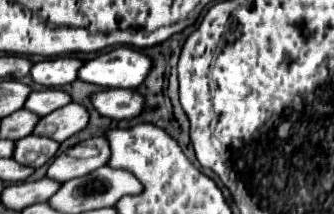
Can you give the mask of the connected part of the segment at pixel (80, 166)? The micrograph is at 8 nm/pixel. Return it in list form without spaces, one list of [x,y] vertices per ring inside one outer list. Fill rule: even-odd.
[[[94,137],[94,139],[88,139],[84,141],[82,145],[86,147],[96,147],[100,153],[94,155],[94,157],[88,157],[88,159],[76,159],[72,157],[68,151],[60,153],[58,157],[54,157],[52,165],[48,167],[48,173],[46,177],[48,179],[54,179],[58,183],[66,183],[70,179],[76,179],[76,177],[82,177],[82,175],[88,175],[90,171],[106,165],[108,157],[110,157],[110,147],[108,147],[108,141],[104,137]]]

